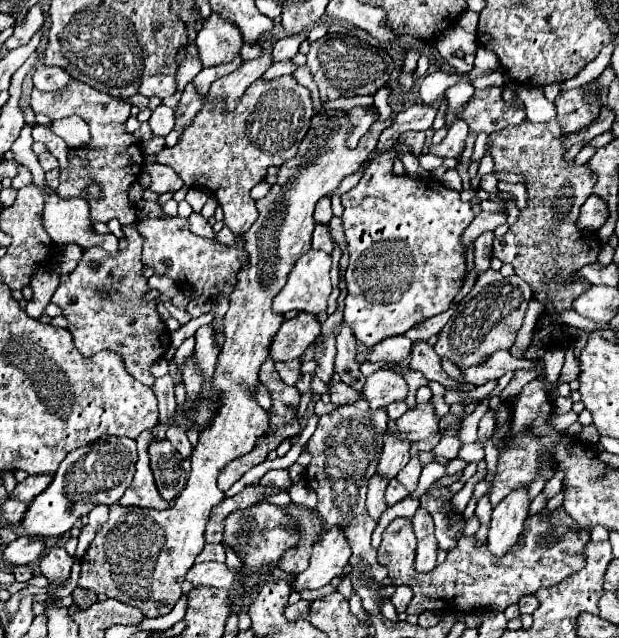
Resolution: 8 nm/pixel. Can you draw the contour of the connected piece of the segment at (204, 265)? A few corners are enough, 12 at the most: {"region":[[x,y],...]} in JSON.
{"region":[[145,218],[143,264],[207,298],[233,292],[247,264],[195,236],[187,218]]}

